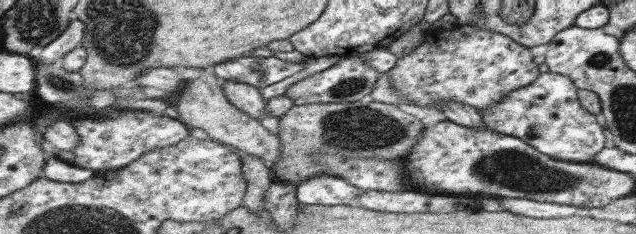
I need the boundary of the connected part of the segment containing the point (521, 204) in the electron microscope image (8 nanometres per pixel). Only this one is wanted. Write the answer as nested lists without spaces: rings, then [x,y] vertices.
[[[493,198],[501,202],[503,210],[509,210],[513,214],[531,216],[531,218],[563,218],[573,216],[577,212],[583,212],[586,208],[575,208],[575,206],[561,206],[561,204],[545,204],[525,198]]]

